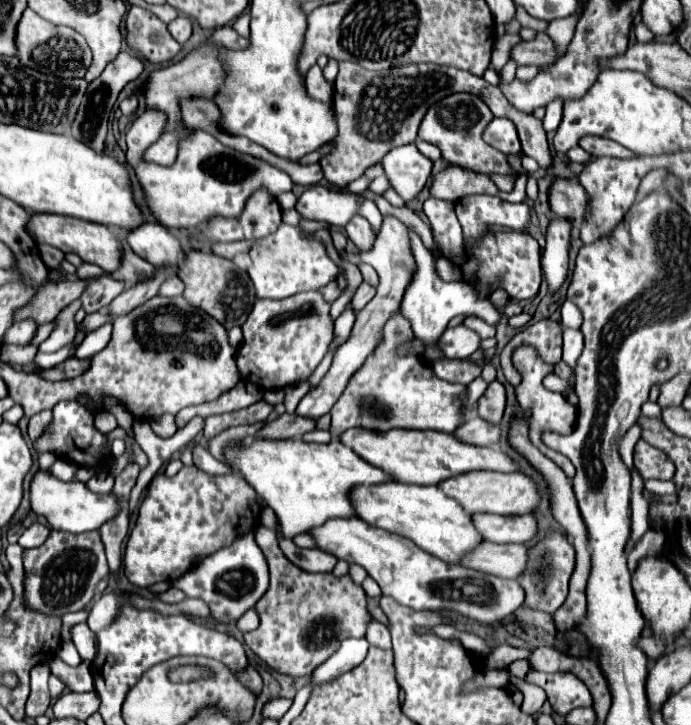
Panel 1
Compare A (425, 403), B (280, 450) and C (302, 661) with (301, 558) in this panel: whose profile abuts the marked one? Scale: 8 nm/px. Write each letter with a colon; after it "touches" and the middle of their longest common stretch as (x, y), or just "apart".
A: apart
B: touches (282, 531)
C: touches (291, 561)

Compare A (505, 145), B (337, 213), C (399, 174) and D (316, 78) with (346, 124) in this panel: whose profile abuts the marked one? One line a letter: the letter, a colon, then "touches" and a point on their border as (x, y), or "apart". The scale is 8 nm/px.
A: touches (515, 129)
B: touches (336, 186)
C: touches (395, 147)
D: touches (333, 91)

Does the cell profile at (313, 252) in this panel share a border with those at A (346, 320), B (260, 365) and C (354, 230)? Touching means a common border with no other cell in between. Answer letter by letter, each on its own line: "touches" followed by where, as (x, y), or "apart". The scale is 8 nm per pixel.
A: apart
B: touches (289, 296)
C: apart

